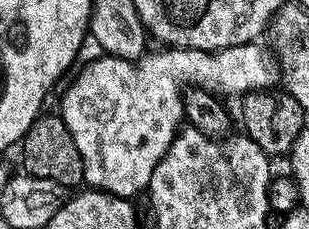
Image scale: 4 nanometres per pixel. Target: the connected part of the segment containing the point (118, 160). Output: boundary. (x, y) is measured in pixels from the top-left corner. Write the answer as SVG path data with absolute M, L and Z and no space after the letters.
M257 41L245 42L242 46L233 46L232 48L224 48L223 50L187 50L185 48L162 48L159 54L147 52L138 59L137 62L129 62L123 58L111 58L109 56L98 56L95 62L90 62L78 75L74 78L74 83L66 90L66 95L62 98L62 110L60 109L60 117L64 120L64 124L68 128L68 132L72 132L72 140L76 140L76 148L80 152L80 160L82 161L82 177L87 187L95 190L103 190L105 194L115 194L121 198L131 200L137 199L137 194L147 189L150 184L150 177L156 168L156 164L168 152L168 148L172 144L172 140L178 137L178 131L184 122L183 115L183 93L184 88L202 87L205 90L213 91L218 96L224 94L235 94L241 96L249 94L252 90L264 90L273 87L279 81L280 71L277 61L269 53L258 47Z

